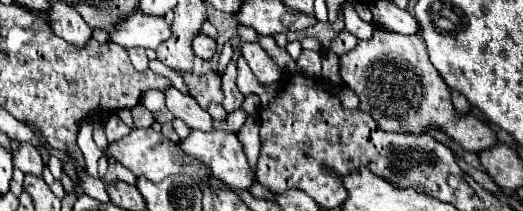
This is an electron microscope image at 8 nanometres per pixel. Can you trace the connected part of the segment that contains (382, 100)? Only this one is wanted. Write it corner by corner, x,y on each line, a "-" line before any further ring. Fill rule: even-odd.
378,28
370,40
360,40
352,52
340,56
340,76
344,84
360,96
360,110
372,112
378,128
382,130
424,134
428,128
436,128
446,132
466,152
480,152
496,144
496,134
484,122
474,114
462,116
454,110
450,88
428,60
426,44
420,34
402,36
-
400,78
404,82
398,82
-
416,88
420,88
422,96
420,92
416,94

